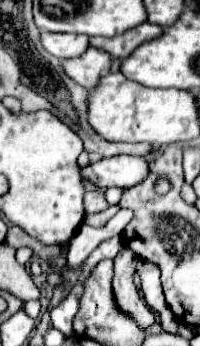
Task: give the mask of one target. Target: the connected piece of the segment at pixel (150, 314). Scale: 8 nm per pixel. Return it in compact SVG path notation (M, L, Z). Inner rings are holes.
M127 247L119 251L114 258L113 293L115 301L119 307L129 313L139 327L149 327L155 323L155 311L147 307L143 295L137 291L137 285L133 281L135 277L135 267L137 267L139 257L135 257Z

